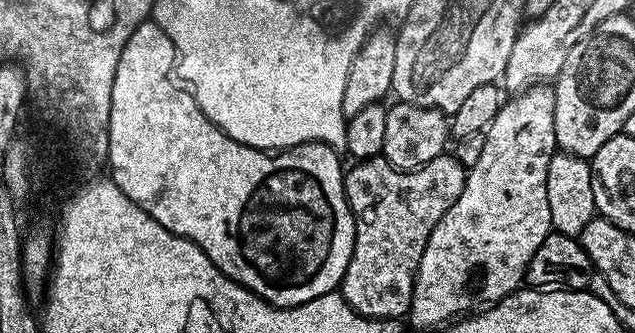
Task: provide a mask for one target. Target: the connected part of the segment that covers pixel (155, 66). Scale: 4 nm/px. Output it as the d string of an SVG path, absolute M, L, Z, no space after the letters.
M146 20L131 32L111 88L107 131L111 181L143 212L159 220L163 228L191 240L232 282L258 294L264 302L298 306L315 300L315 296L334 293L347 272L355 244L353 213L345 198L345 170L337 155L340 153L325 142L266 152L231 140L203 116L192 93L171 77L176 60L173 41L157 22Z

